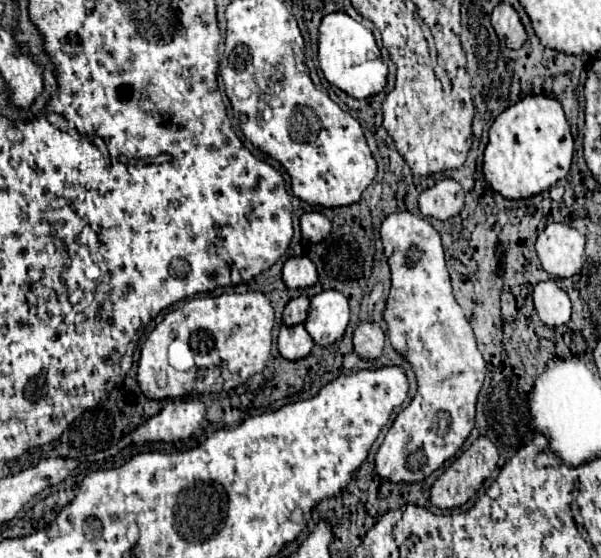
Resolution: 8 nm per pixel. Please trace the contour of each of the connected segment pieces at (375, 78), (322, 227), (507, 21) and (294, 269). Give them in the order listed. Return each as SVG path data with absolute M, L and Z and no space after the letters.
M343 11L329 13L319 23L319 65L321 65L321 71L323 71L325 79L331 85L339 87L341 91L345 91L347 95L351 95L355 99L367 99L367 97L383 91L385 83L387 83L387 65L381 61L381 51L375 43L373 33L367 27L363 27L359 21L351 19Z
M319 211L305 213L301 217L301 233L303 233L305 241L321 243L331 233L331 221L323 213L319 213Z
M499 3L495 9L493 9L493 15L491 15L491 23L493 23L493 29L497 31L497 37L509 47L509 49L521 49L525 39L527 39L527 33L523 29L523 23L519 19L519 15L515 13L515 9L507 3Z
M289 257L283 265L283 281L289 289L305 289L317 283L315 263L307 257Z

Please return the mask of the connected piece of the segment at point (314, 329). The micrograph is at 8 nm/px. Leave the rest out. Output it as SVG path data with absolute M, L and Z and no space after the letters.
M321 291L311 299L309 317L305 321L305 329L311 339L321 345L333 345L343 337L349 323L349 303L339 291Z

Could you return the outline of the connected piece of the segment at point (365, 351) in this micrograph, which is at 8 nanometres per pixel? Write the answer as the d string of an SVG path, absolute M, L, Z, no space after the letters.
M361 323L353 335L355 353L365 361L379 359L383 353L381 339L383 339L383 333L377 323Z

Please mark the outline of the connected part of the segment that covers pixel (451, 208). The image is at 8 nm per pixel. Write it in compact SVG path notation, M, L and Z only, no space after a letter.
M443 179L419 195L419 211L425 217L447 221L463 209L463 189L453 179Z

